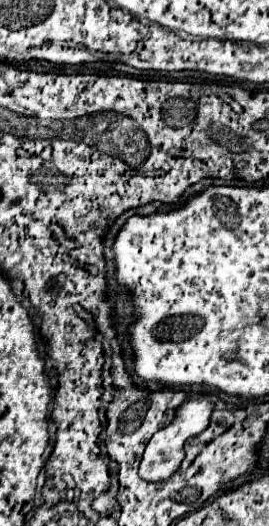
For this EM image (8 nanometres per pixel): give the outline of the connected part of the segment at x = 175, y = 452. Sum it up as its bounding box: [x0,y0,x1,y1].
[139,398,211,482]

